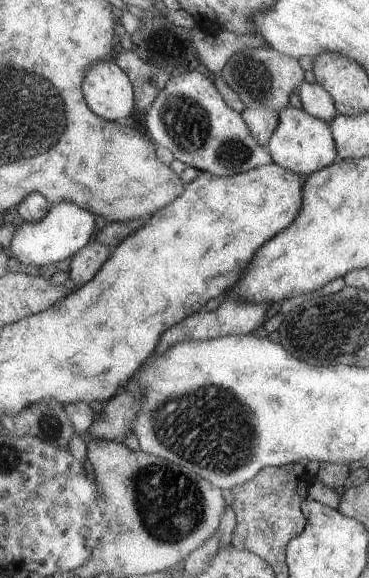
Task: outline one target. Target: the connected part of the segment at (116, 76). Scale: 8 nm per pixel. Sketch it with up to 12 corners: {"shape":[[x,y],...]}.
{"shape":[[100,59],[86,74],[88,105],[109,122],[132,111],[127,72]]}

